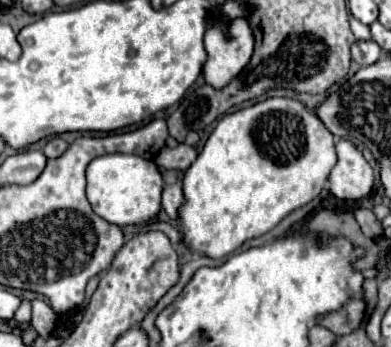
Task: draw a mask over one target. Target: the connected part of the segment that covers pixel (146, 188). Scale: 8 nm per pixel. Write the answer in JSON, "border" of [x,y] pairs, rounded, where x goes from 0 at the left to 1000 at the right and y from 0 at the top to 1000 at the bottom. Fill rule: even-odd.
{"border":[[[261,447],[240,458],[220,487],[220,568],[246,620],[292,648],[373,648],[409,614],[409,568],[419,545],[414,499],[394,464],[353,447]]]}

